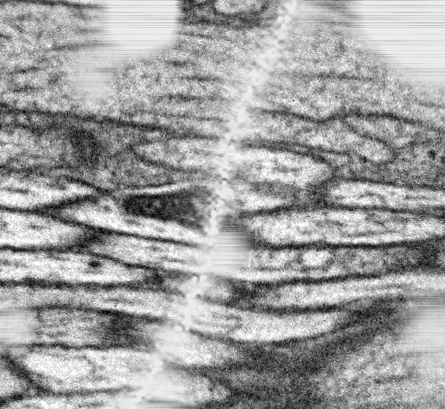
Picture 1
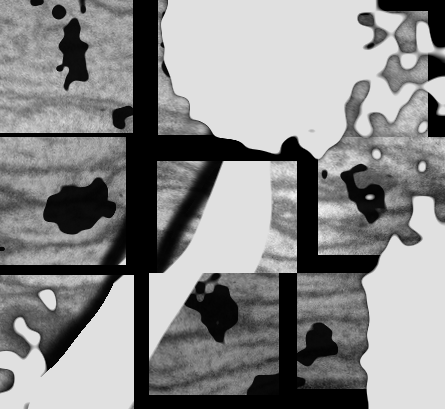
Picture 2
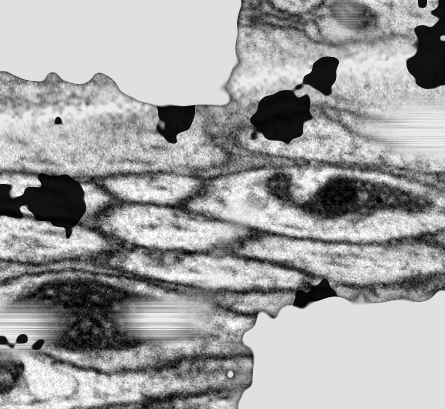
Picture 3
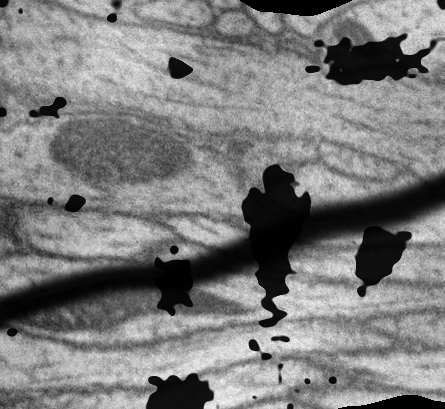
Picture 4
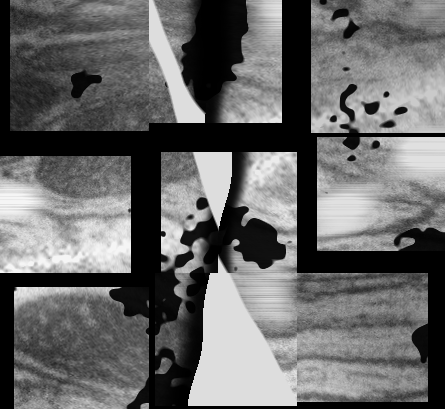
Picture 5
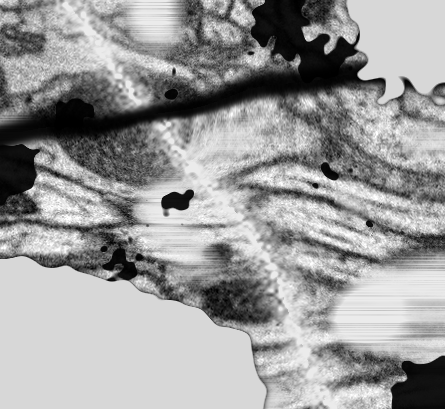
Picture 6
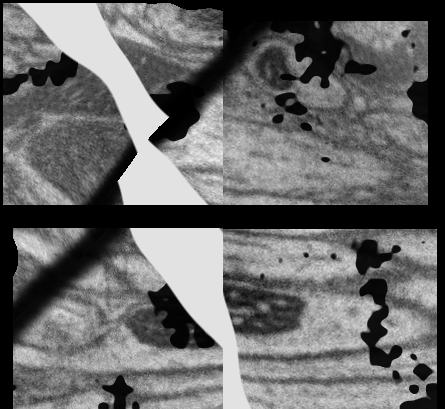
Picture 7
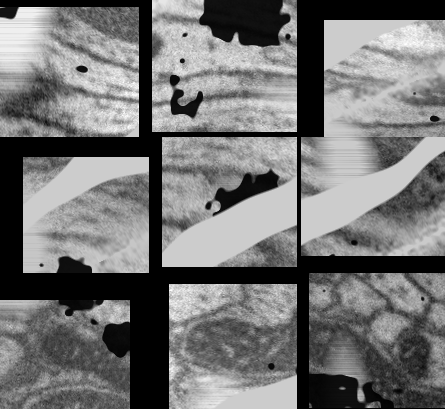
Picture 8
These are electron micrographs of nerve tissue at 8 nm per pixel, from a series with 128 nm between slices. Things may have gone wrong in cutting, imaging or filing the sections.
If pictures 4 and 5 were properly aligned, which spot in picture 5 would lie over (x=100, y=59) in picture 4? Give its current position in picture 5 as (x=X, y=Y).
(x=111, y=46)

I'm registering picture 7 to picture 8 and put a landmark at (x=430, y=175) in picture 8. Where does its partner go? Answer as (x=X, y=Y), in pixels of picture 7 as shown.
(x=87, y=317)

